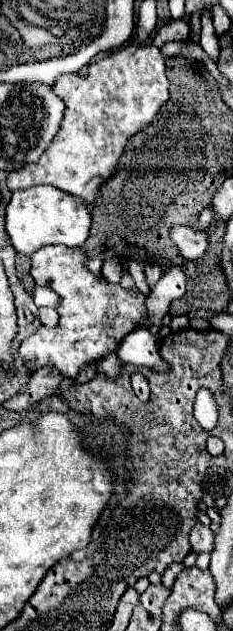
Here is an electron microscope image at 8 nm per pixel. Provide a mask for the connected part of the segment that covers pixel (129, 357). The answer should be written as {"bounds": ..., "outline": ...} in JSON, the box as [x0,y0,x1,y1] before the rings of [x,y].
{"bounds":[116,327,166,367],"outline":[[[136,327],[128,333],[116,351],[122,363],[146,365],[146,367],[166,367],[158,357],[158,337],[152,335],[146,327]]]}

